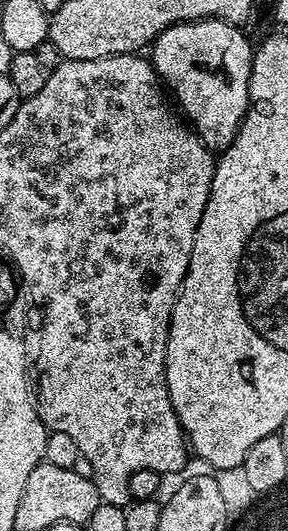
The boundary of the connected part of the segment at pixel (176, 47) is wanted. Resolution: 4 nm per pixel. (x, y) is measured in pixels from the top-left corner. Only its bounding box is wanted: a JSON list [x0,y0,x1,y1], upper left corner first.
[148,18,255,152]

